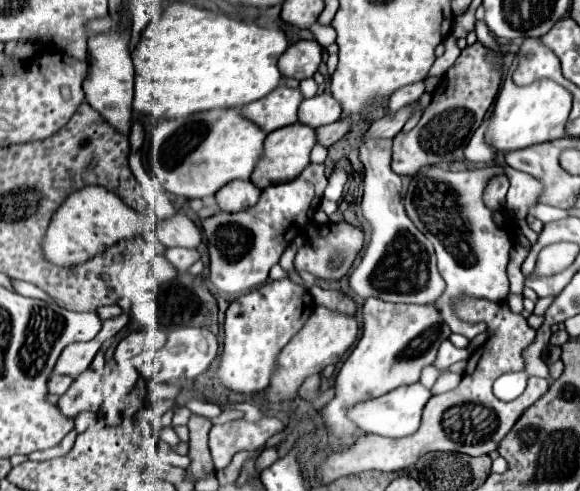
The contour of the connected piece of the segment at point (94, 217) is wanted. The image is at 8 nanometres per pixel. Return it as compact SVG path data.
M87 186L71 194L71 198L67 198L61 210L57 210L47 230L43 252L49 262L55 262L59 266L75 266L103 252L107 246L115 244L121 238L143 236L151 240L155 222L157 218L151 208L147 210L147 214L135 214L135 210L127 210L127 206L123 206L123 202L115 198L115 194L107 194L105 190L99 190L99 186Z

